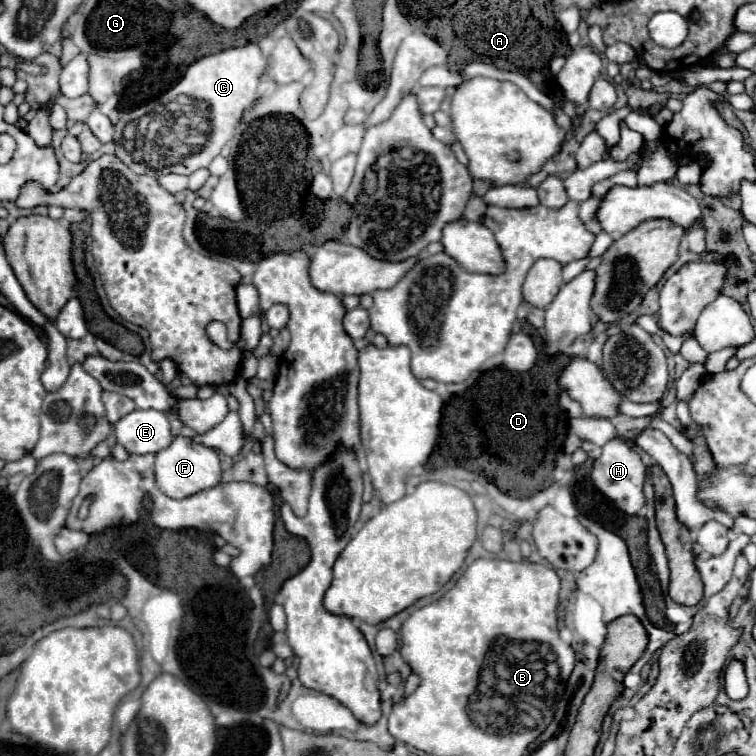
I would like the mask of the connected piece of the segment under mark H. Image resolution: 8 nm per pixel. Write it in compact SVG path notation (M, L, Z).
M617 435L615 439L603 445L603 455L595 459L593 473L591 473L593 485L605 497L609 497L621 511L631 513L631 515L635 515L645 505L645 495L643 495L645 477L647 477L647 467L643 465L639 453L631 447L631 441L623 435Z

